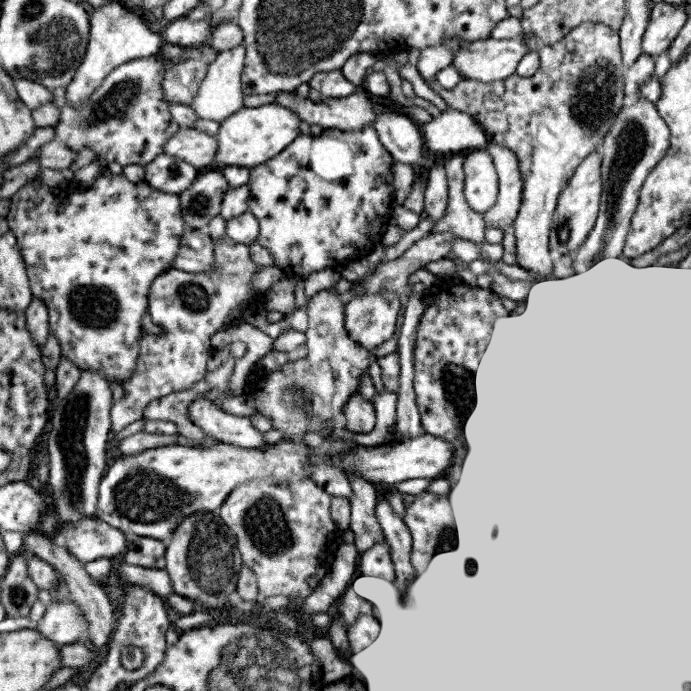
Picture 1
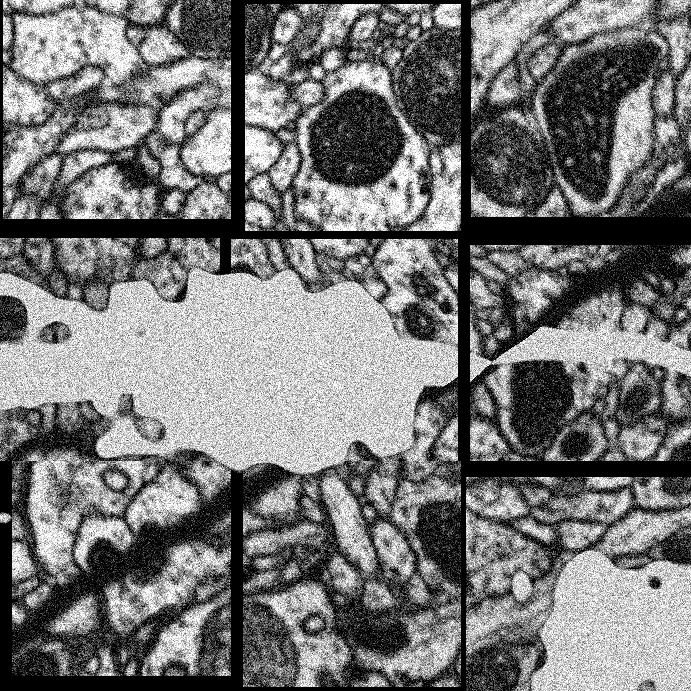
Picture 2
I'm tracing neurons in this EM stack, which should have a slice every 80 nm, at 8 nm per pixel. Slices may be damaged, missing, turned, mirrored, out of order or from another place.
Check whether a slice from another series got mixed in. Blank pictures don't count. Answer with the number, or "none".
none

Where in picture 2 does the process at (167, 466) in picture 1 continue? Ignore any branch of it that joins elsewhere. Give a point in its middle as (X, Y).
(167, 515)

